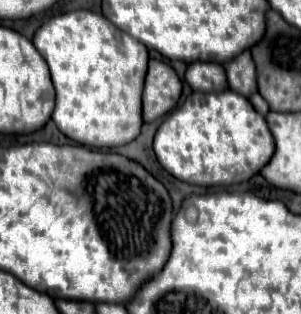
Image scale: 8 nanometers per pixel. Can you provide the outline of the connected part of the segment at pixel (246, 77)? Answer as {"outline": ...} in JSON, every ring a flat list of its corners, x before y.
{"outline":[[242,52,240,56,236,56,234,60,224,64,226,76,228,76,228,86,230,90,250,98,254,92,258,92,258,84,256,84,256,66,252,62,250,52]]}

